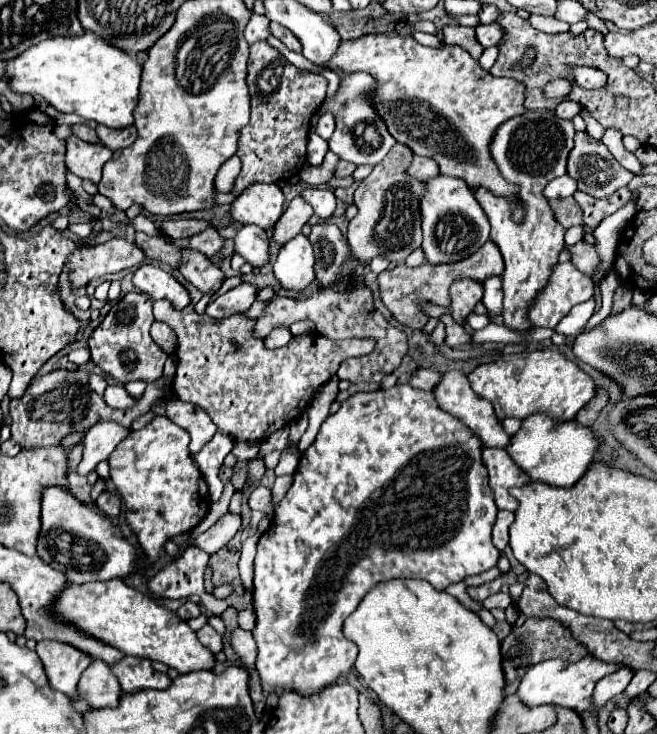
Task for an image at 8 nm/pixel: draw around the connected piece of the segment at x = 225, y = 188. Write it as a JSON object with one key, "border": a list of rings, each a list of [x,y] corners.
{"border":[[[231,156],[219,170],[215,176],[215,190],[217,192],[229,192],[237,174],[241,170],[241,160],[237,156]]]}

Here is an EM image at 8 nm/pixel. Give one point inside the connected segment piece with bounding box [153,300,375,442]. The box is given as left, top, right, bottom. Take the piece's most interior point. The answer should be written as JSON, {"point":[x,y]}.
{"point":[249,391]}

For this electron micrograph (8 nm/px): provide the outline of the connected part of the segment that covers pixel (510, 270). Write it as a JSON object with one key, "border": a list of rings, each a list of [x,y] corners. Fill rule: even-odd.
{"border":[[[527,110],[521,116],[513,116],[503,122],[489,144],[489,154],[497,164],[499,172],[509,184],[519,186],[517,202],[511,202],[507,196],[495,196],[487,188],[475,188],[475,198],[485,210],[489,224],[491,224],[491,240],[499,246],[505,258],[505,272],[503,272],[503,318],[505,326],[515,330],[529,328],[523,322],[523,306],[531,302],[535,290],[547,282],[547,274],[551,274],[551,266],[555,266],[559,252],[563,250],[563,234],[565,228],[559,226],[555,216],[551,214],[549,202],[543,196],[547,182],[557,176],[567,174],[567,156],[573,148],[573,122],[557,118],[555,112],[543,110]],[[519,204],[523,208],[523,220],[513,222],[513,208]]]}

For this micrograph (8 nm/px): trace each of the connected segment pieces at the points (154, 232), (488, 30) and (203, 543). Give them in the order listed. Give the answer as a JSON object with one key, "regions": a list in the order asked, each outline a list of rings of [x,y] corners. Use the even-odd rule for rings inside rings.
{"regions":[[[[139,214],[139,216],[131,218],[131,220],[129,220],[129,224],[131,224],[135,230],[139,230],[139,232],[145,232],[145,234],[149,234],[149,236],[159,236],[159,238],[165,238],[165,236],[159,232],[157,224],[155,224],[151,218],[143,216],[143,214]]],[[[489,24],[489,26],[477,26],[475,28],[475,36],[477,36],[477,42],[487,48],[487,46],[493,46],[493,44],[499,44],[501,40],[501,30],[497,24]]],[[[227,512],[225,516],[221,516],[205,534],[201,534],[199,538],[189,538],[187,544],[195,542],[199,548],[203,548],[209,554],[215,554],[219,548],[223,548],[241,528],[241,516]]]]}

